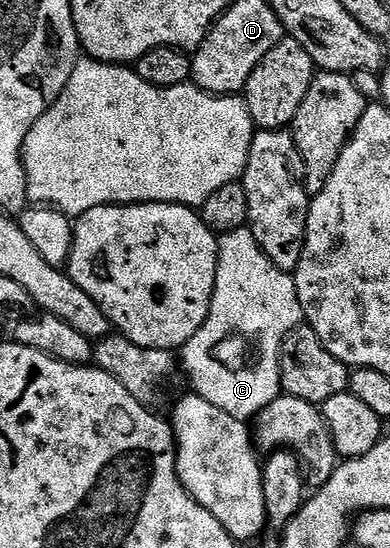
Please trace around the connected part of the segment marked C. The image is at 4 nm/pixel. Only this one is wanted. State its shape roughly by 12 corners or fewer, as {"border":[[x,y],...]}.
{"border":[[248,226],[217,241],[192,394],[242,421],[283,393],[293,275]]}

